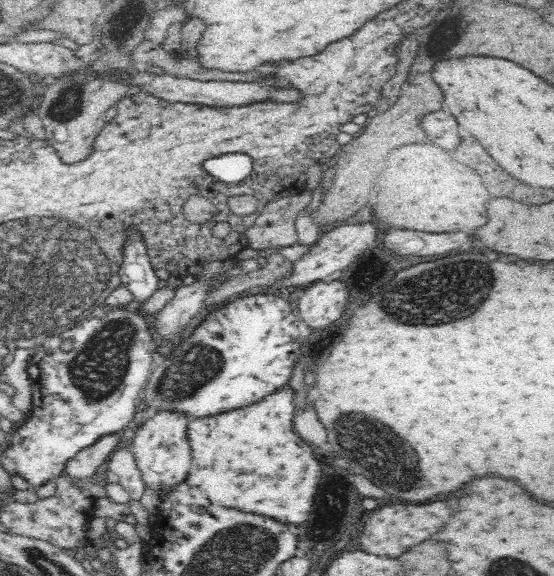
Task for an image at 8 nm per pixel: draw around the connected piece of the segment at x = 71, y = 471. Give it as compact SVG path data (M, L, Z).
M121 433L110 434L109 437L100 438L88 449L76 453L65 462L61 474L64 477L70 477L70 479L88 481L96 474L96 470L102 466L102 463L106 463L106 458L116 448L120 436Z

